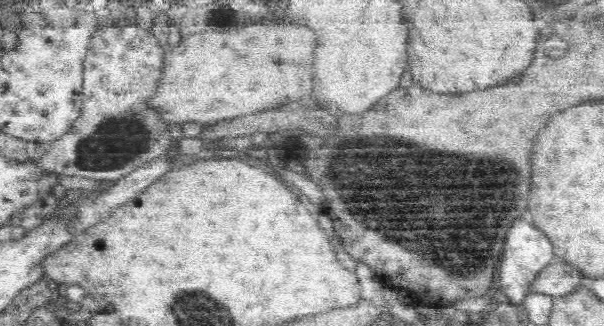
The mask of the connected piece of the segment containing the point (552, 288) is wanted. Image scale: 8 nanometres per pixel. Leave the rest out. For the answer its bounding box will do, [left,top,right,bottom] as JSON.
[526,259,587,297]

